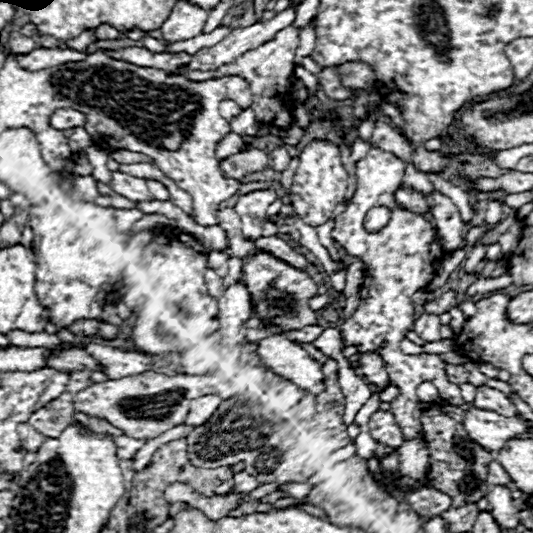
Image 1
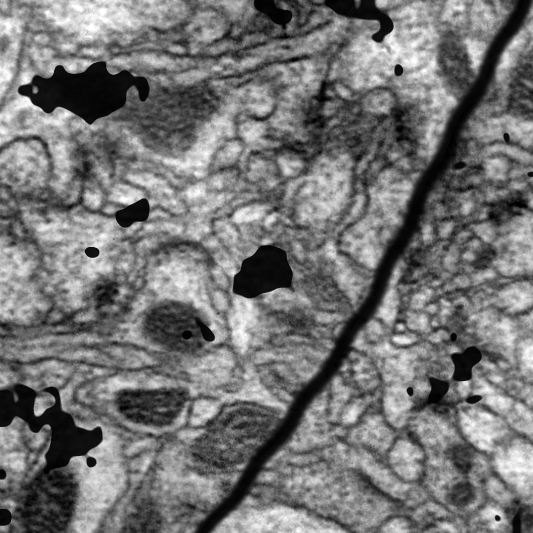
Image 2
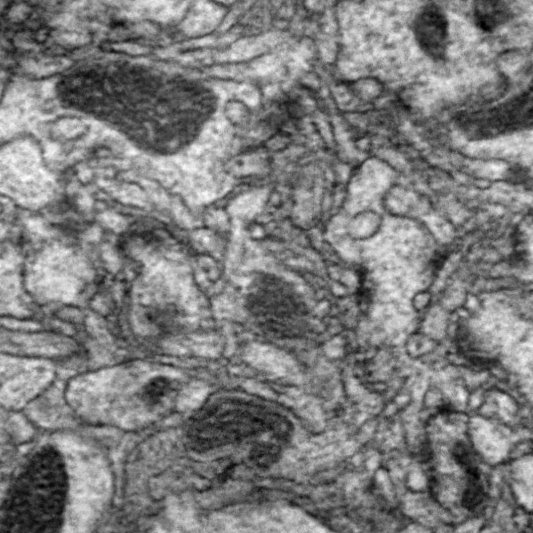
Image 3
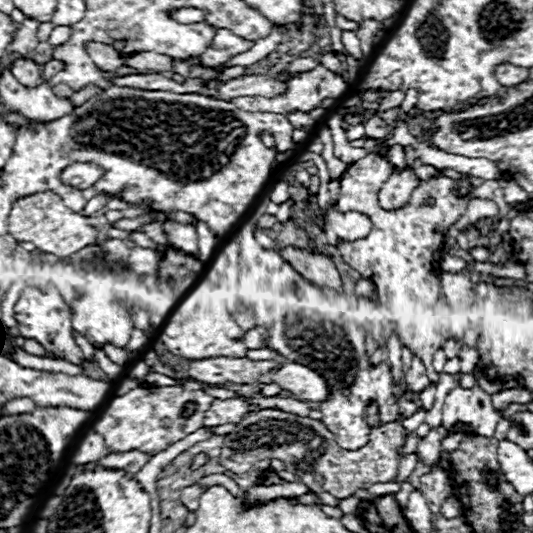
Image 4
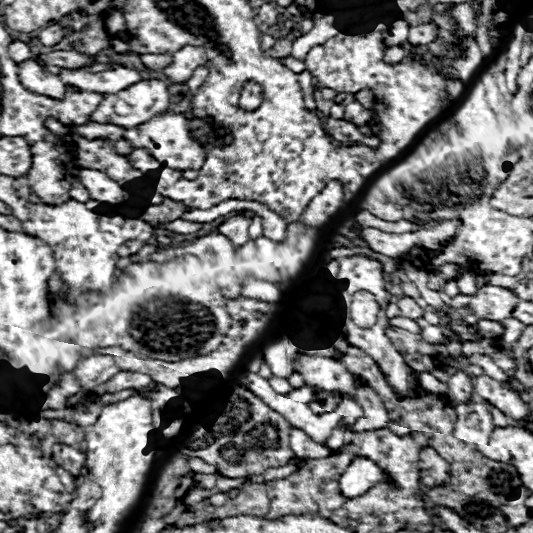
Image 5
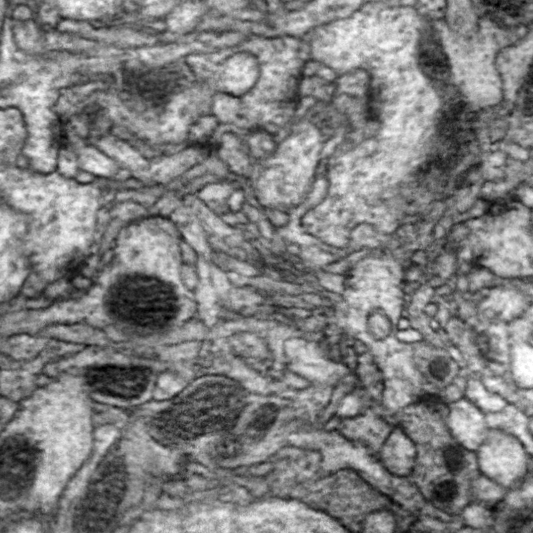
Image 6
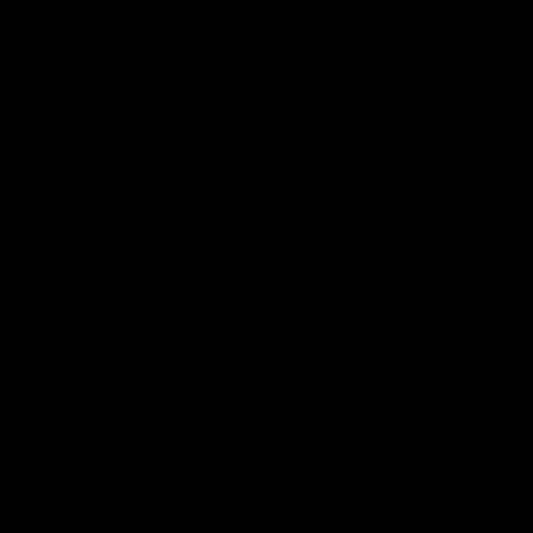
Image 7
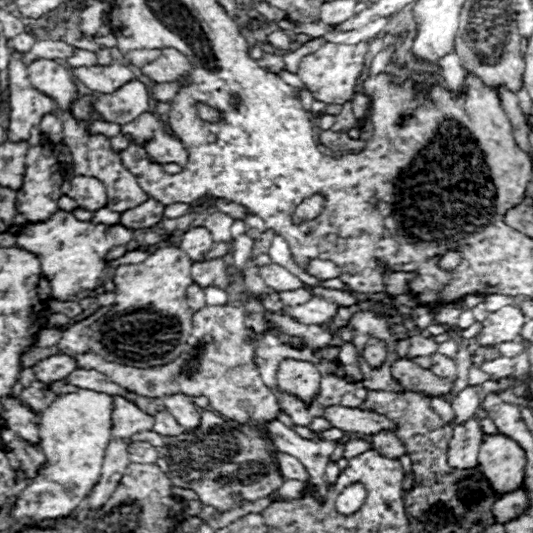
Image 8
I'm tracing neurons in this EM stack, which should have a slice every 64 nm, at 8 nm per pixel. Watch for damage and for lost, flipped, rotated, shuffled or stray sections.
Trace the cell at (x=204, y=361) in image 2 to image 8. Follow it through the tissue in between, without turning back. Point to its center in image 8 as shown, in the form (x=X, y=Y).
(x=180, y=407)

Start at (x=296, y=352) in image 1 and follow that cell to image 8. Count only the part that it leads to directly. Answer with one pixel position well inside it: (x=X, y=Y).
(x=349, y=420)

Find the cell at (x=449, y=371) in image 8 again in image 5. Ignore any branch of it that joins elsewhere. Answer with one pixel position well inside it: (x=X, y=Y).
(x=431, y=335)

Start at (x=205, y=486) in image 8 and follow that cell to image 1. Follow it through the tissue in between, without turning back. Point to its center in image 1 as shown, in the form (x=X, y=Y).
(x=280, y=445)

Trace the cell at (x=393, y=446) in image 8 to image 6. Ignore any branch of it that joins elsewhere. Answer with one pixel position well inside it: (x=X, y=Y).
(x=370, y=375)

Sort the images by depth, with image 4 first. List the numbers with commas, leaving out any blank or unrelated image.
4, 3, 1, 2, 6, 5, 8

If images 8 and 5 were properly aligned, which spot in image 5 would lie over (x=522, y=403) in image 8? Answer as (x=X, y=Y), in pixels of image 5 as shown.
(x=521, y=386)

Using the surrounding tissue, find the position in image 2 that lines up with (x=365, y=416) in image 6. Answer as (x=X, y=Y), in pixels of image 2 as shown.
(x=367, y=424)

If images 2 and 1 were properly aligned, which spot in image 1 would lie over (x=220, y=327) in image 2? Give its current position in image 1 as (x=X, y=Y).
(x=211, y=318)

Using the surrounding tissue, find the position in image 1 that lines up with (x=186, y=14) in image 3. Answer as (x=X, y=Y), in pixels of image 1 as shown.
(x=171, y=17)

